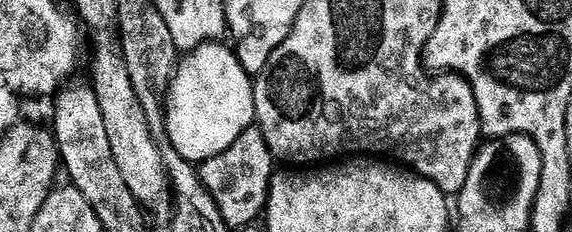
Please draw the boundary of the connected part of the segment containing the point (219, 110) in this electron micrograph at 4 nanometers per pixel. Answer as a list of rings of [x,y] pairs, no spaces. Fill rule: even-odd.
[[[210,43],[188,52],[180,60],[165,98],[167,141],[177,151],[177,155],[192,163],[202,163],[213,159],[213,155],[221,155],[229,147],[233,147],[233,143],[237,143],[245,130],[256,124],[252,74],[247,73],[245,67],[241,67],[234,48],[227,46],[226,49],[223,45],[225,44]]]

